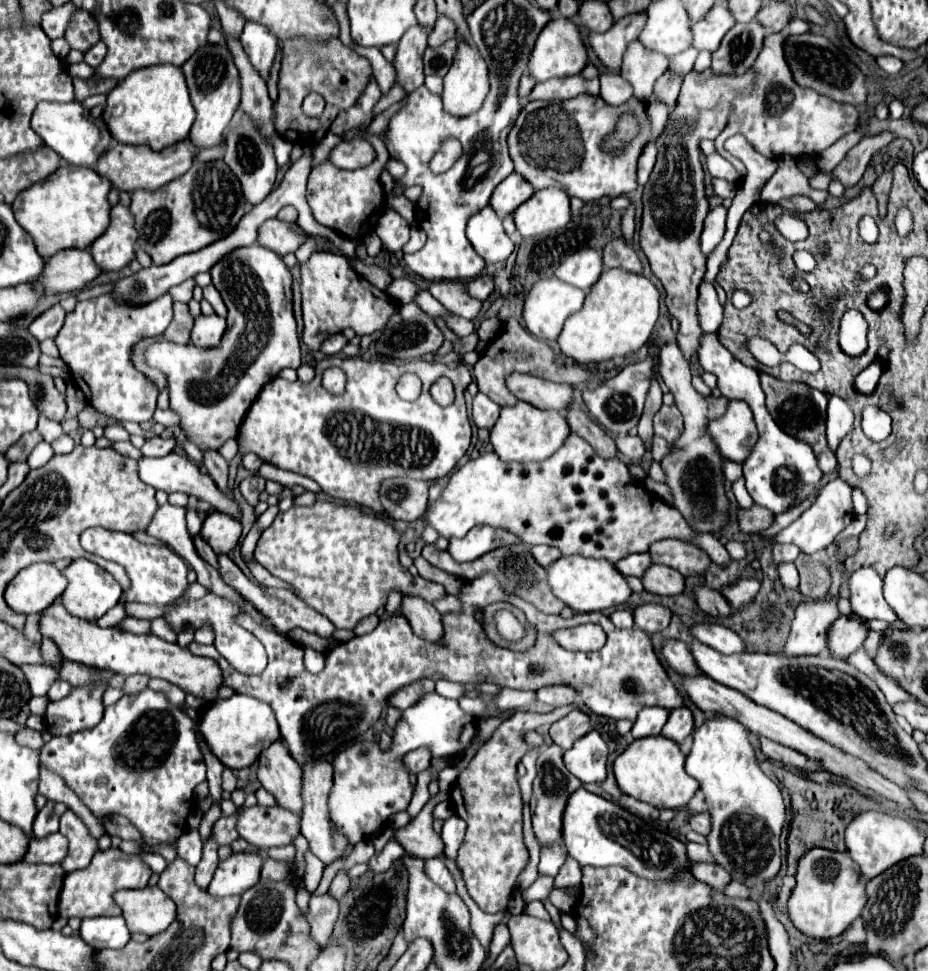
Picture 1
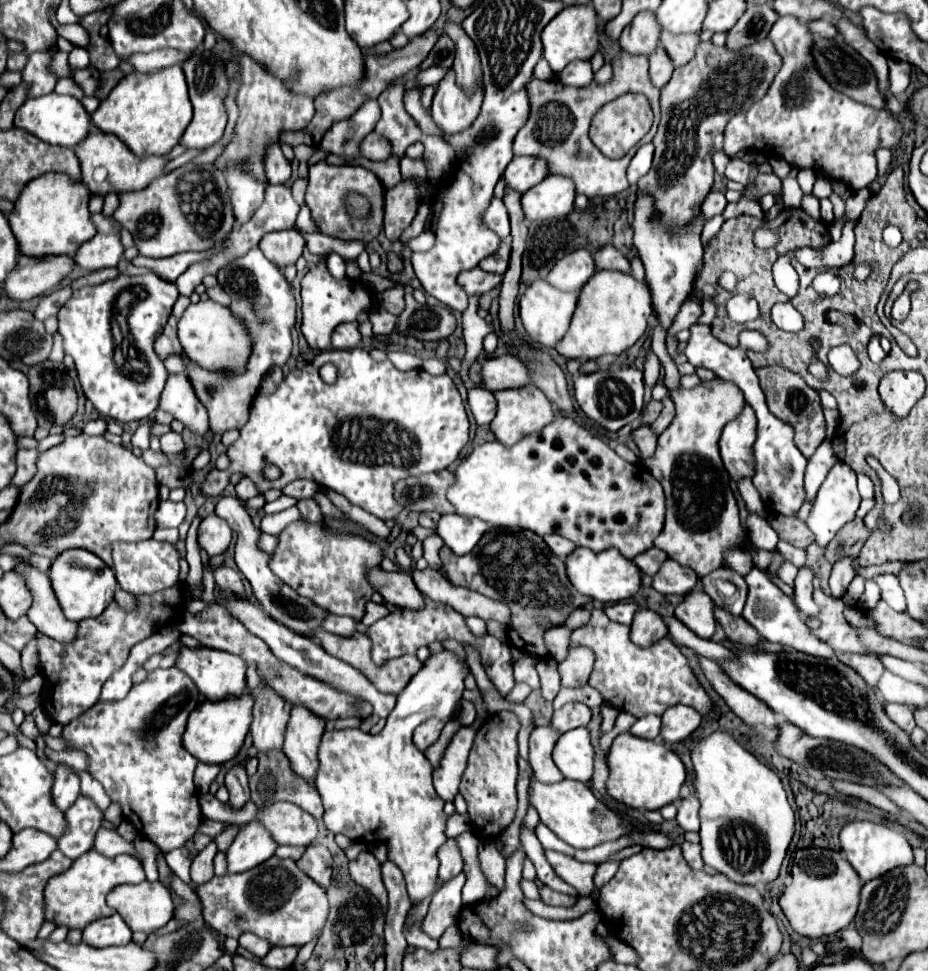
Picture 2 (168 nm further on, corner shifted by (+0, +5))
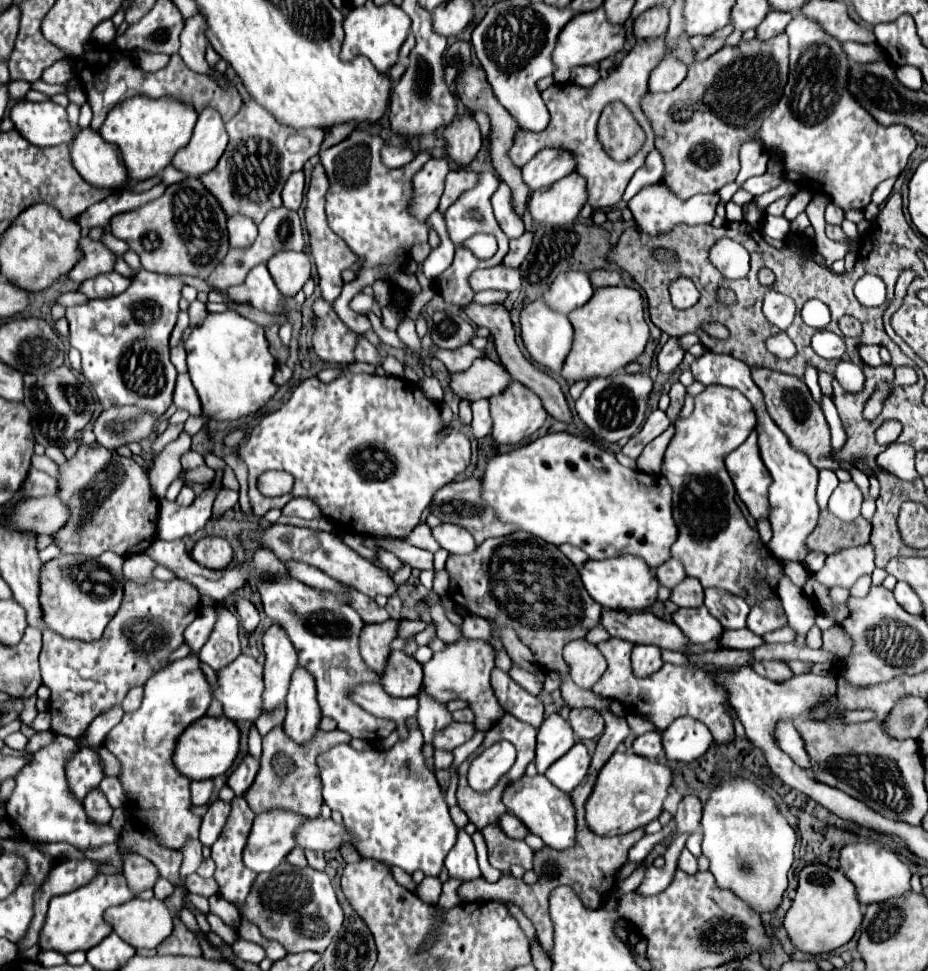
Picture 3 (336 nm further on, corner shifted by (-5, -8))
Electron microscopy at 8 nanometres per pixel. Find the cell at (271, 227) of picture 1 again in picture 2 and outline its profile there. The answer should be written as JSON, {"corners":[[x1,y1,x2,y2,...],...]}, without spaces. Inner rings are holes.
{"corners":[[296,229,268,233,260,241,260,249,266,259,270,259,276,267,284,269,290,263,296,263,296,259,302,255,304,237]]}

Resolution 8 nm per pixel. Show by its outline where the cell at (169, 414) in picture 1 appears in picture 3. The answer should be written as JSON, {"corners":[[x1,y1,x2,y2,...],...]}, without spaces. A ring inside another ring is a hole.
{"corners":[[179,374,177,376,177,386,175,386,175,394,173,394,173,402,177,408,187,410,189,414,199,416,201,414,201,402,199,396,191,384,191,378,187,374]]}

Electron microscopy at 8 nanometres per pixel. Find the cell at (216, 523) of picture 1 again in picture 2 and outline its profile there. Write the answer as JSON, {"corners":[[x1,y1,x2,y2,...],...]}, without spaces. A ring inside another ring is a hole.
{"corners":[[208,515,202,519,200,529,198,529,198,543,200,547,206,549,206,553,210,557,220,555,228,549,232,541,232,529,228,527,228,523,218,517,218,515]]}

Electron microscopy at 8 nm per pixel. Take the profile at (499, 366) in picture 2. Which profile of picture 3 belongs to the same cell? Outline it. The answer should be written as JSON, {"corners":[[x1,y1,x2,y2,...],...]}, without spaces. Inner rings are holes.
{"corners":[[477,358,467,370,451,374,449,388,465,400,491,398,503,392,511,382,509,372,489,358]]}

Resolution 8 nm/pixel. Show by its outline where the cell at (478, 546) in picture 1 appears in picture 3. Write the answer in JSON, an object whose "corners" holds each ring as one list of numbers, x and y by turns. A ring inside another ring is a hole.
{"corners":[[439,524,433,528,433,538,449,554,471,554,477,546,473,536,457,524]]}

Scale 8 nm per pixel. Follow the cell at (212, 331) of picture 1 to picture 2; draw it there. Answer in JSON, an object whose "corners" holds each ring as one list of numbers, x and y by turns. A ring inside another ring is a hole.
{"corners":[[210,299,198,301,196,305,190,305,184,311,184,315,178,323,178,337,184,347,186,357,210,371,228,371,228,373,240,371,242,373,244,365,248,361,248,353,252,349,242,321,236,319,228,307,224,307,216,301,210,301]]}

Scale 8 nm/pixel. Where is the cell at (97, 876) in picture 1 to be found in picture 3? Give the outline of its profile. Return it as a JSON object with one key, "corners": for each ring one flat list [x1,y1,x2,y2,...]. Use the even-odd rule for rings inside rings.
{"corners":[[99,874,93,878,89,884,53,898,49,902,49,912,45,918,45,924,41,928,41,940,39,948,41,950,55,950,61,954,71,954,75,950,87,952,93,948,97,942,101,942,105,936,111,934,111,926,103,920,103,912,111,906,125,904,127,900,135,898,133,892,127,888,127,882,123,876,107,876]]}

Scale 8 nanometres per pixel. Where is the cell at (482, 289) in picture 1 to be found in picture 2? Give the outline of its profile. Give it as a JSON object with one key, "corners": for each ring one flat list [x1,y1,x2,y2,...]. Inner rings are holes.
{"corners":[[500,243,498,251,492,253,490,257,486,257,478,267,482,271,488,271,488,273,504,273,506,267,508,267,508,257,510,257,510,245,508,243]]}

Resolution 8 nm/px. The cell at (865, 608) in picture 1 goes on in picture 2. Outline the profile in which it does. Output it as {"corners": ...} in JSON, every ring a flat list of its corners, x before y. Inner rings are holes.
{"corners":[[874,575,872,579,878,583,882,599,894,611,906,611,906,599,904,599,904,593,902,593,902,587,900,587,896,575]]}

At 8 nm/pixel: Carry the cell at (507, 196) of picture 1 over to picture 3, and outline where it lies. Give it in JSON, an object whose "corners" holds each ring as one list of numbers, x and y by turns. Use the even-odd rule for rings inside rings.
{"corners":[[543,148,523,166,523,180,531,190,547,188,563,176,571,174,577,168,577,162,569,152,561,148]]}

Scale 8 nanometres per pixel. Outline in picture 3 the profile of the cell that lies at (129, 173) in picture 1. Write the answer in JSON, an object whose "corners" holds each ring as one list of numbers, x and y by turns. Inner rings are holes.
{"corners":[[81,128,73,138,71,160,81,178,97,188,121,190,127,184,119,148,105,142,99,132,91,128]]}

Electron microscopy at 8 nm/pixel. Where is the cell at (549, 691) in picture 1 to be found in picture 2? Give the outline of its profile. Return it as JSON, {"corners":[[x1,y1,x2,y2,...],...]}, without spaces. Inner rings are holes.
{"corners":[[586,647,568,649,568,657,558,665,562,687,584,687,588,683,594,653]]}

